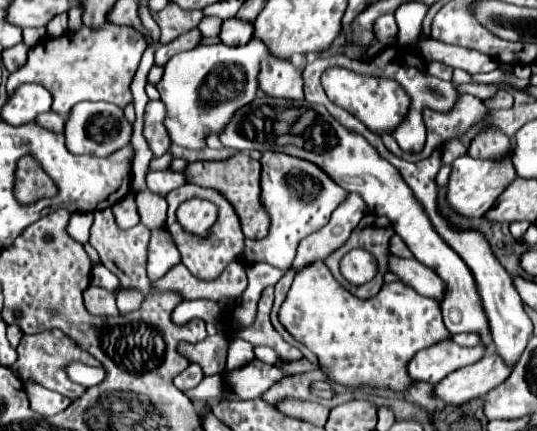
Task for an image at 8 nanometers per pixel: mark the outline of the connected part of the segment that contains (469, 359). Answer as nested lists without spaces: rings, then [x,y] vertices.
[[[443,341],[439,345],[419,351],[409,363],[409,375],[413,379],[429,381],[435,385],[451,371],[461,369],[463,365],[475,363],[483,355],[485,355],[485,347],[481,343],[473,349],[463,349],[453,341]]]

